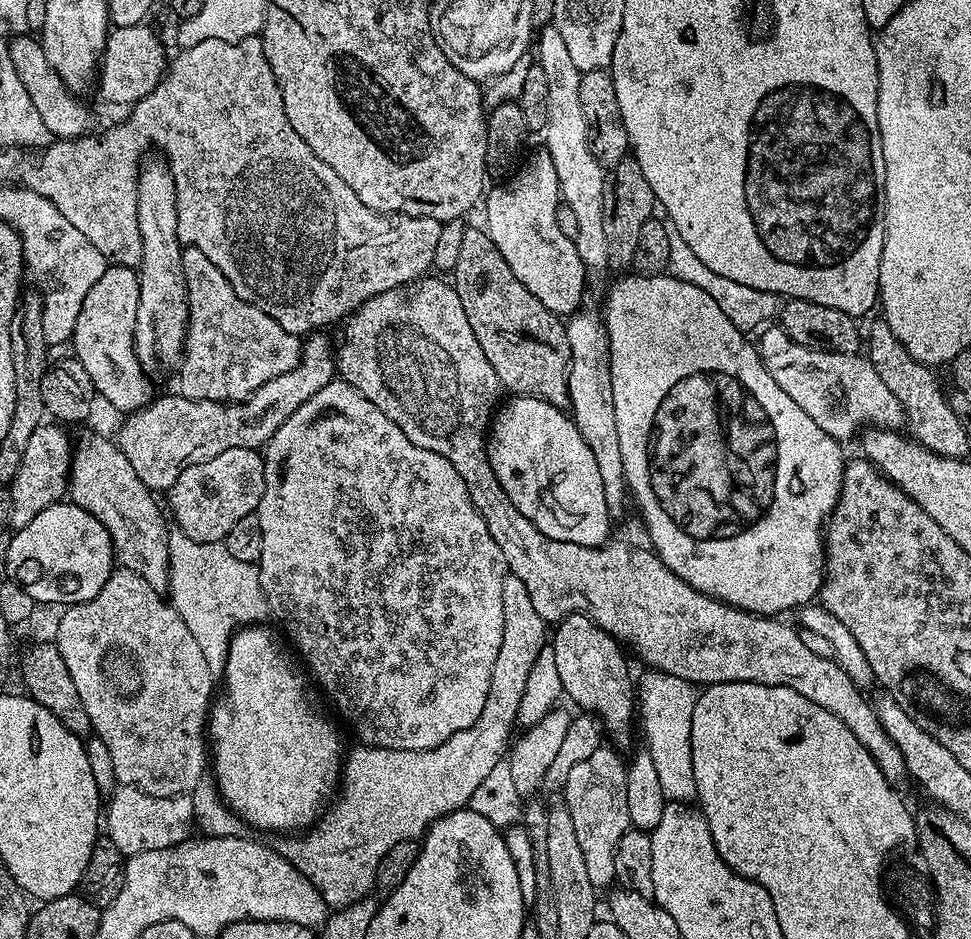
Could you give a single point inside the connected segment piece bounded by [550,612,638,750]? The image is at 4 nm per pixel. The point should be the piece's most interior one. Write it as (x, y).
(593, 672)

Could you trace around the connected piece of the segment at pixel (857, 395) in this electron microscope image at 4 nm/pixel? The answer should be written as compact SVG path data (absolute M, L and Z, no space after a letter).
M768 326L759 333L758 351L764 369L826 430L835 440L847 442L865 426L900 430L906 421L902 402L882 382L878 370L868 361L867 355L855 352L827 352L794 342L783 328Z

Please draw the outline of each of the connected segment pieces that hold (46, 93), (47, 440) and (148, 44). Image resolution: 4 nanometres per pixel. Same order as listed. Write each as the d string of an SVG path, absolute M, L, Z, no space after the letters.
M17 34L12 37L8 45L8 53L12 59L14 70L26 90L30 94L30 102L34 110L38 110L38 118L46 126L46 130L53 137L68 136L67 138L79 138L89 135L92 120L88 117L88 112L79 104L77 97L58 78L58 74L46 62L44 47L40 45L39 39L32 34Z
M45 422L34 430L30 443L26 445L26 454L22 454L22 466L14 474L10 485L12 491L12 525L13 529L34 522L42 510L51 504L59 504L65 499L68 490L68 473L72 470L73 441L63 432L65 429L56 422Z
M142 23L125 28L113 27L109 31L98 69L98 88L100 84L102 99L112 104L131 106L149 96L164 79L164 44L148 27L147 23Z

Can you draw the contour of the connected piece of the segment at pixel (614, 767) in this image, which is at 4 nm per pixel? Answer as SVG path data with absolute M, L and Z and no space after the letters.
M601 746L590 758L574 766L562 791L562 803L574 822L587 873L590 881L597 886L611 885L615 881L614 854L622 834L632 827L626 802L626 760L619 755L623 756L615 747Z

